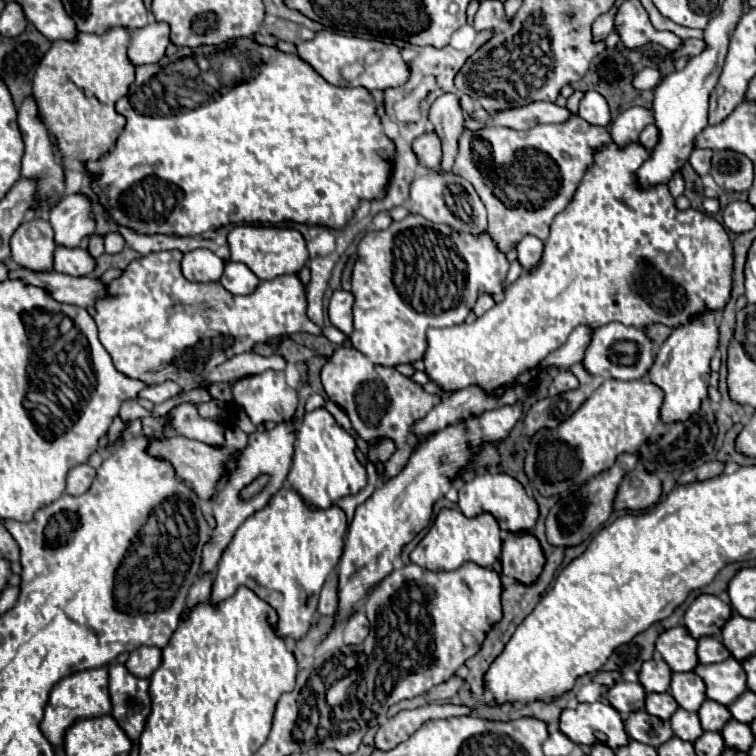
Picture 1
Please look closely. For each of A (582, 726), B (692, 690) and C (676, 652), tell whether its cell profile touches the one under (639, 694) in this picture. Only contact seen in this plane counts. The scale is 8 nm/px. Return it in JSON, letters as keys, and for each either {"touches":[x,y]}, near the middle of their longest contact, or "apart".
{"A":{"touches":[616,709]},"B":"apart","C":"apart"}

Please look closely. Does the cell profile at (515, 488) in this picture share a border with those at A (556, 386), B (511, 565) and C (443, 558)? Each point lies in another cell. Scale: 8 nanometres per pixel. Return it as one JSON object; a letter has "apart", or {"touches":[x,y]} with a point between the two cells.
{"A":"apart","B":{"touches":[517,533]},"C":{"touches":[479,515]}}

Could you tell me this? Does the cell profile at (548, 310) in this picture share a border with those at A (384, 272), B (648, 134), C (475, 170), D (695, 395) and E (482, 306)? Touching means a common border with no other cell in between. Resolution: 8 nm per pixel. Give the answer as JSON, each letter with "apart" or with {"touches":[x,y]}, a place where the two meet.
{"A":{"touches":[439,328]},"B":{"touches":[643,146]},"C":{"touches":[575,189]},"D":{"touches":[694,318]},"E":{"touches":[488,310]}}

